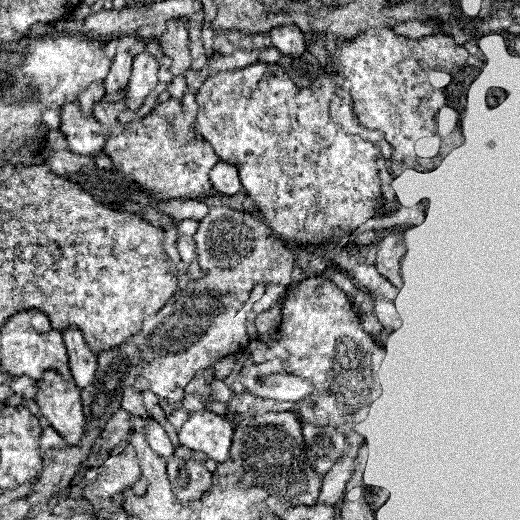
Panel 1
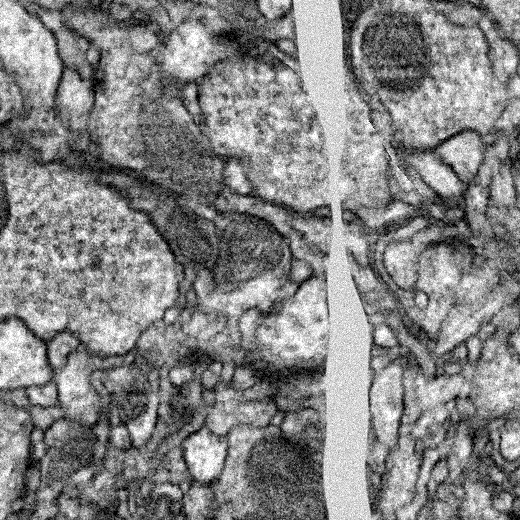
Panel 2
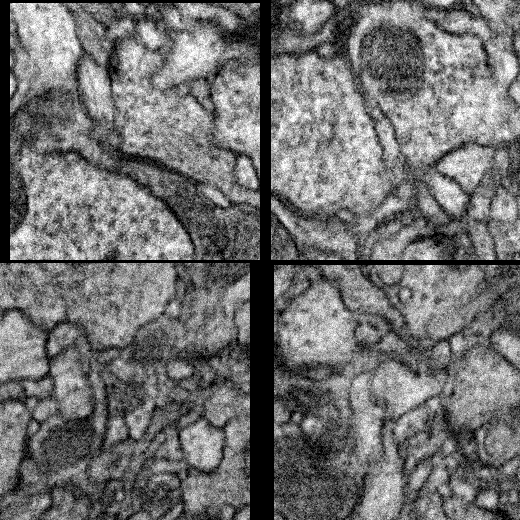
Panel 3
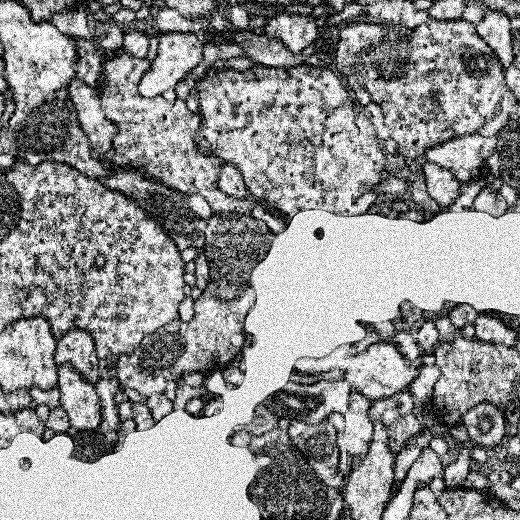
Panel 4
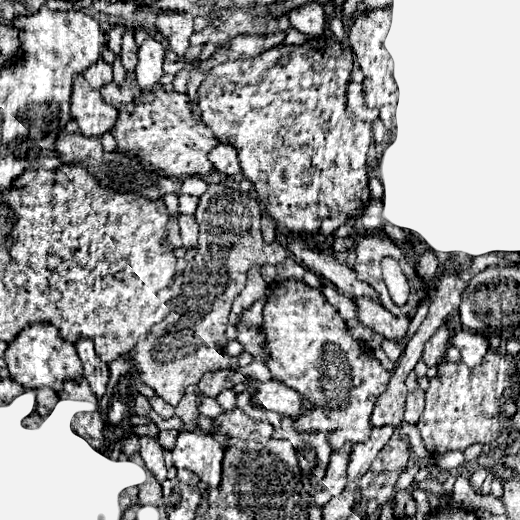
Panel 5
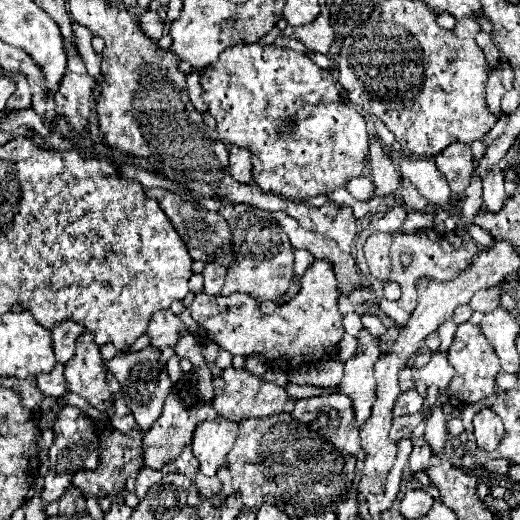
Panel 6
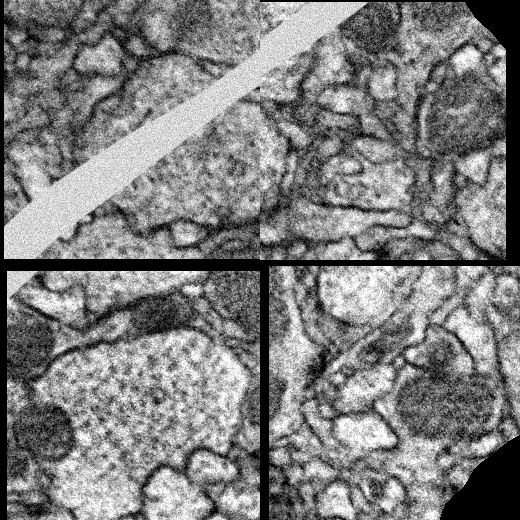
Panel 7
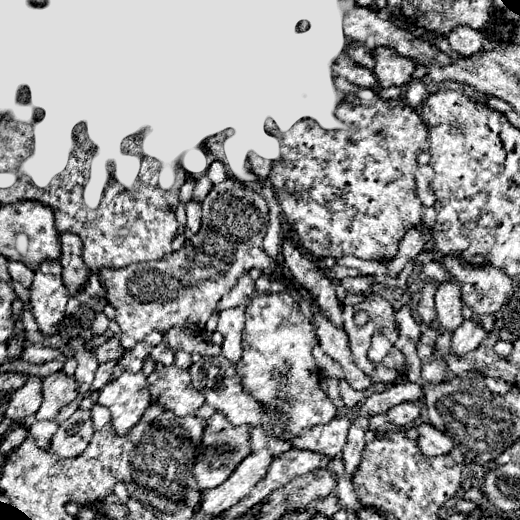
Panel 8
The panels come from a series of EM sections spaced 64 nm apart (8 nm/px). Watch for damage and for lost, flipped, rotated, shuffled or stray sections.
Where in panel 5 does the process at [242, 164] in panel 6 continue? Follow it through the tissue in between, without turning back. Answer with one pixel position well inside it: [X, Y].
[225, 158]

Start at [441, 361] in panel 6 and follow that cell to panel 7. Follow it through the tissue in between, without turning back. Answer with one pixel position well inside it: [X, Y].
[408, 325]

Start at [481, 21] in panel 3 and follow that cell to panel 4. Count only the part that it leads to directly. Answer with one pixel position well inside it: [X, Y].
[475, 13]

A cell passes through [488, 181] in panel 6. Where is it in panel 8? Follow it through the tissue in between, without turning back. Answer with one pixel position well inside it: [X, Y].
[466, 339]

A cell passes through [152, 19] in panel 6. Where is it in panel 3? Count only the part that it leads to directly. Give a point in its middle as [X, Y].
[151, 37]

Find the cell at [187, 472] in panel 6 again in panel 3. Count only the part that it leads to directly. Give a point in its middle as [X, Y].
[172, 450]

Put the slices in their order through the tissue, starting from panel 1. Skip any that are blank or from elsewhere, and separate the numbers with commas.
1, 5, 8, 7, 4, 3, 2, 6

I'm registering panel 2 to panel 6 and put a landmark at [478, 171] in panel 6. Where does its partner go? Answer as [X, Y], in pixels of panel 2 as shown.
[486, 160]

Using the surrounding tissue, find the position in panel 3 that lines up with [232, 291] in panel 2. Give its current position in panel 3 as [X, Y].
[228, 285]

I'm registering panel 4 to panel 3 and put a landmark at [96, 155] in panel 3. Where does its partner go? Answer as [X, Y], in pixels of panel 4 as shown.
[87, 166]

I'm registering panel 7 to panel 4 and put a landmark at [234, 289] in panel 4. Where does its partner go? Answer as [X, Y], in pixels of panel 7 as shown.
[277, 314]

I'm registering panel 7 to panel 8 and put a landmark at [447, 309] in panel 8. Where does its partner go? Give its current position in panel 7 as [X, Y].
[353, 103]

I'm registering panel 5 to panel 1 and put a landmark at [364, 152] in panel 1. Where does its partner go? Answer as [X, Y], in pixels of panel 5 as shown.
[359, 136]

